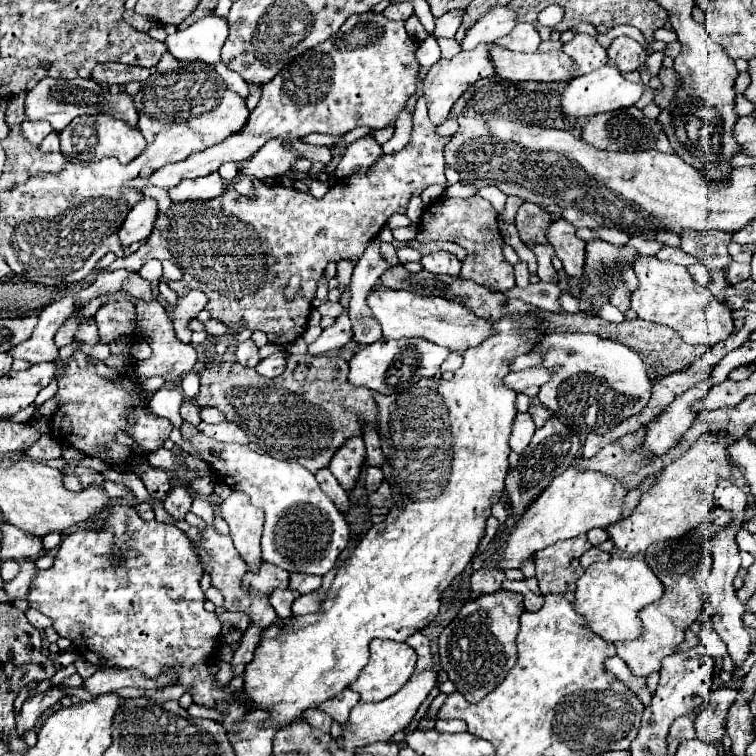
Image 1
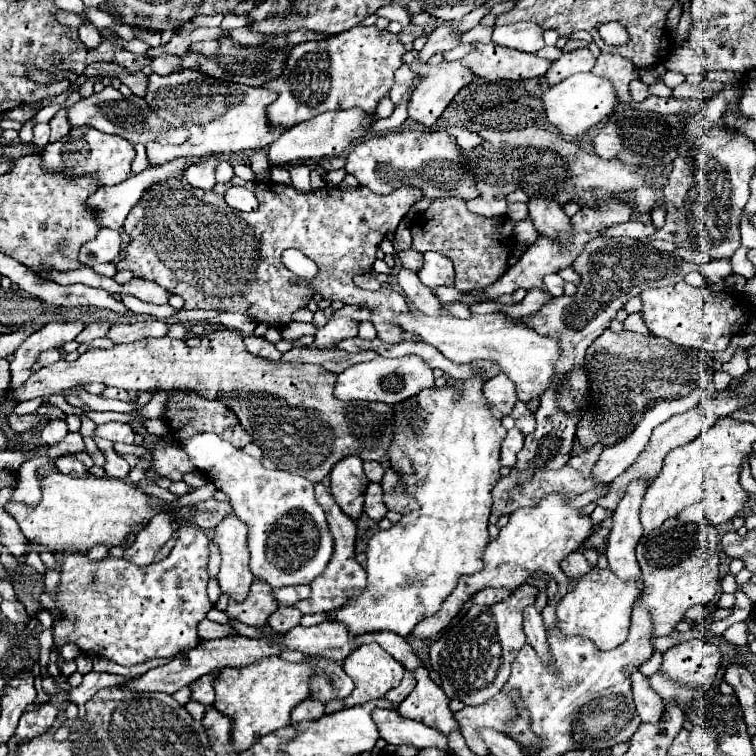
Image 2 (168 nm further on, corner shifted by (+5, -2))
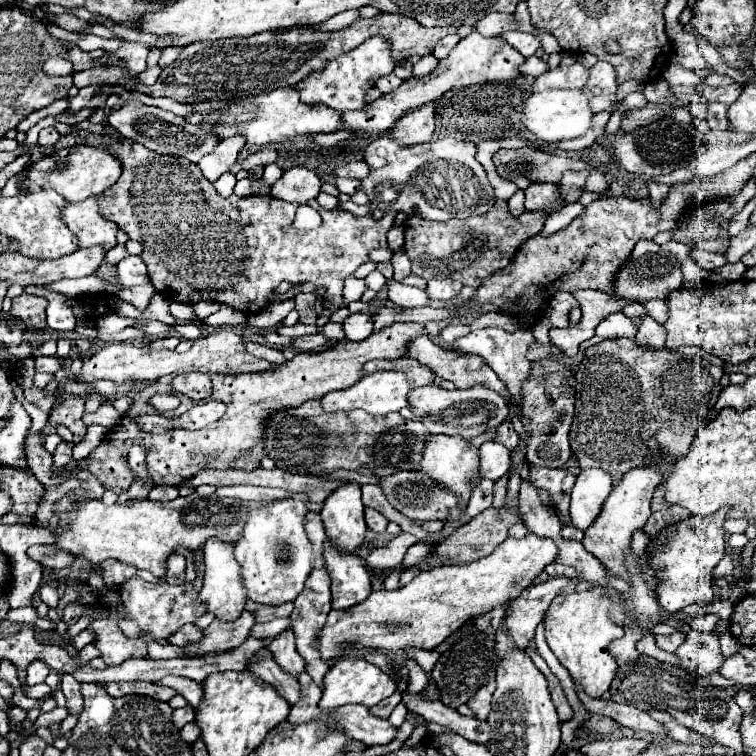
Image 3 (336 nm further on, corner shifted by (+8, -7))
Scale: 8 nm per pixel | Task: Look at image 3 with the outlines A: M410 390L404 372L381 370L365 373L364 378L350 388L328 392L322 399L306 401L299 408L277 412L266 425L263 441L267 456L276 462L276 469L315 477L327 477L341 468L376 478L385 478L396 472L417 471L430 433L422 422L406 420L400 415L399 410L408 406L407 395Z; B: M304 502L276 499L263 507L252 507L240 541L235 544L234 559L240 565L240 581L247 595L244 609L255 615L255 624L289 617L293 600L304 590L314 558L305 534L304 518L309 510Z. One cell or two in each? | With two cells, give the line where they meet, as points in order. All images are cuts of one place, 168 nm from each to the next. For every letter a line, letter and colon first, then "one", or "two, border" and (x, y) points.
A: two, border (320, 399), (319, 405), (327, 413), (357, 408), (372, 414), (398, 412)
B: two, border (247, 599), (249, 598), (254, 602), (265, 605), (280, 605), (292, 602)

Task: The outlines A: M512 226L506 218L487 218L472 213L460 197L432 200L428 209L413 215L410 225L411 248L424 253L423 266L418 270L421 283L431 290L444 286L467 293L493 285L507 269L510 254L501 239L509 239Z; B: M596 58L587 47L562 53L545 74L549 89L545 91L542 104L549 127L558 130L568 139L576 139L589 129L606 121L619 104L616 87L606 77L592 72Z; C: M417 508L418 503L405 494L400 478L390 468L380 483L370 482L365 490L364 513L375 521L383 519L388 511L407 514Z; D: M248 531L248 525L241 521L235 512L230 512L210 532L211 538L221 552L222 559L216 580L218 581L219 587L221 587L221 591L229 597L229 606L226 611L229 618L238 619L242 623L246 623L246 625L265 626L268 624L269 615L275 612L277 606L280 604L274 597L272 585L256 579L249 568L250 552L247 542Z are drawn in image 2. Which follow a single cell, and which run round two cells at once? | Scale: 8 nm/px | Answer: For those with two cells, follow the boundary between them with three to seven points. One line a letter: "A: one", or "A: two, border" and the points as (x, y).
A: two, border (424, 253), (428, 250), (440, 252), (451, 262), (454, 272), (454, 286)
B: two, border (591, 72), (574, 72), (556, 84), (549, 86)
C: two, border (380, 483), (382, 503), (388, 510)
D: two, border (256, 579), (251, 583), (246, 596), (242, 600), (237, 601), (232, 597), (229, 598)

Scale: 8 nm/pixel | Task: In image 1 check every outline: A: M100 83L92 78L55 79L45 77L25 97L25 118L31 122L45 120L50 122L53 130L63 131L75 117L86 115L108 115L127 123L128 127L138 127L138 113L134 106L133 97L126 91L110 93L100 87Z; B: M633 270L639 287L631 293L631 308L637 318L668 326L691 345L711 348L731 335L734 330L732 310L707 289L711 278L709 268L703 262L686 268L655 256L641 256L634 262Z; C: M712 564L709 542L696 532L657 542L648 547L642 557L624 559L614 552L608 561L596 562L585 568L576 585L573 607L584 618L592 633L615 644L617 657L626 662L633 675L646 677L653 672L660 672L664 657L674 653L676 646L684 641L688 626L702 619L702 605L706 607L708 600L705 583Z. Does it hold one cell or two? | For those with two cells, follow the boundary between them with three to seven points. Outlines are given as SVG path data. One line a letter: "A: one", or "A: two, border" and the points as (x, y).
A: one
B: two, border (687, 268), (687, 271), (706, 288)
C: two, border (641, 557), (661, 583), (663, 592), (638, 613), (639, 635), (614, 643)

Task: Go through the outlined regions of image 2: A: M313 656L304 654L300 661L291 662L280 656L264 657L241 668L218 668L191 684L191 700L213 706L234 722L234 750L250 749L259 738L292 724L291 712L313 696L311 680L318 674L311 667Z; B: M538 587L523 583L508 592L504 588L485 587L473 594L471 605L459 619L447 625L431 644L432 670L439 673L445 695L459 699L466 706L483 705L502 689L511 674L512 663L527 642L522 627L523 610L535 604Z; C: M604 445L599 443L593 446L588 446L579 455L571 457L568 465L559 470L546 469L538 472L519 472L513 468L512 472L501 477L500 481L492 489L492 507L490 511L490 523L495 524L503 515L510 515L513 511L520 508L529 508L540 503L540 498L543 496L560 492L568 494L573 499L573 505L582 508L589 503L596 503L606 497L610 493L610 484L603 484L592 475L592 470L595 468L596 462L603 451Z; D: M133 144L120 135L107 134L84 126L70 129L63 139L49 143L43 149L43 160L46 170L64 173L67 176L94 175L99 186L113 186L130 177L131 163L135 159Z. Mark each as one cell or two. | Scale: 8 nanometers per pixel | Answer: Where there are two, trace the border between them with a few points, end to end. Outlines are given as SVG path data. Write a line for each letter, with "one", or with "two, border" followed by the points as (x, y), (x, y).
A: two, border (223, 668), (217, 674), (214, 681), (213, 705)
B: two, border (511, 594), (492, 604), (474, 604)
C: two, border (568, 465), (584, 474), (591, 475)
D: one

